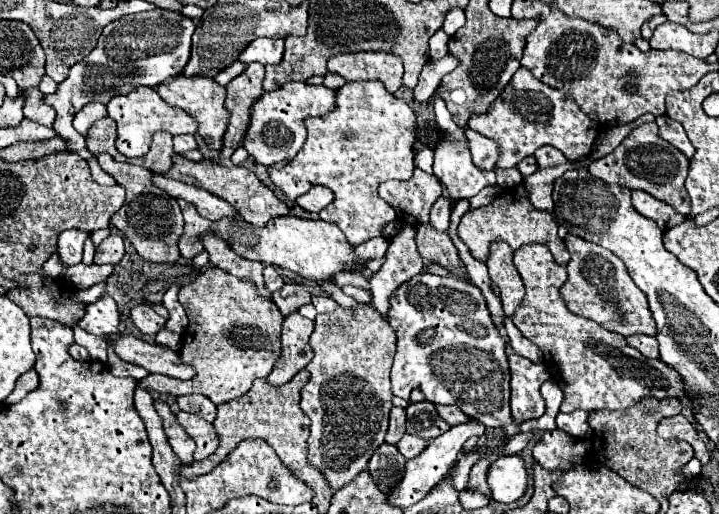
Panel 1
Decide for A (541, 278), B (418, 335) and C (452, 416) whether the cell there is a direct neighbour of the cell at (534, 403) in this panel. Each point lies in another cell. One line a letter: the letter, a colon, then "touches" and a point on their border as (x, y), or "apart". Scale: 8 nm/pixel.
A: touches (546, 368)
B: touches (509, 395)
C: apart

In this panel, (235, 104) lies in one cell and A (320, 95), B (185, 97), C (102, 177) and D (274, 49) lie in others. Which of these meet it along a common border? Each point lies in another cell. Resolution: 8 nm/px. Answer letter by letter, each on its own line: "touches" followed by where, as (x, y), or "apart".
A: touches (249, 118)
B: touches (228, 117)
C: apart
D: touches (255, 61)

